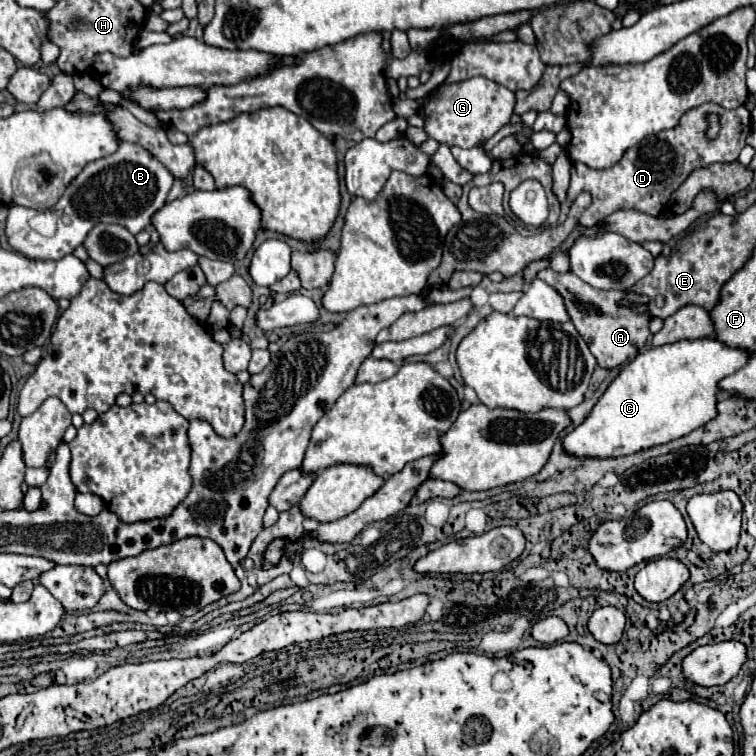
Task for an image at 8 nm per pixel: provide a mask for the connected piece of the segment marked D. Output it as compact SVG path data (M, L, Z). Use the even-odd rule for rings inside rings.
M704 104L704 106L692 108L690 112L686 112L684 118L680 118L680 126L646 136L640 144L632 146L618 164L614 164L608 170L592 170L576 162L572 166L572 178L570 178L566 200L560 206L558 223L565 221L570 204L573 204L574 198L580 192L590 192L592 196L592 204L582 214L582 228L592 228L608 214L616 210L624 210L624 208L636 208L650 216L660 216L668 208L668 200L672 192L678 190L680 184L694 170L716 164L716 162L738 160L738 154L746 146L746 138L750 132L752 132L752 116L744 106L738 106L736 110L726 110L718 104ZM708 110L718 112L722 118L720 136L714 142L702 140L702 114ZM680 156L682 156L682 166L680 166Z

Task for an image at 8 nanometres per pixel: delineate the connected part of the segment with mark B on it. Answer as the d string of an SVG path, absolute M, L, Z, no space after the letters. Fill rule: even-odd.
M120 142L120 148L114 152L114 154L110 154L110 156L106 156L106 158L100 158L100 160L94 160L94 162L90 162L70 184L68 184L68 188L66 188L66 194L62 196L62 200L56 204L56 208L52 210L52 212L56 212L56 210L60 210L62 212L62 216L60 216L60 220L58 220L58 230L56 230L56 234L54 236L42 236L42 234L38 234L32 226L30 226L30 220L32 220L32 216L36 216L34 214L34 210L30 210L30 208L24 208L24 206L12 206L10 208L10 214L8 214L8 218L6 218L6 236L8 236L8 242L10 242L10 246L16 250L16 252L20 252L20 254L24 254L24 256L28 256L28 258L34 258L34 260L60 260L60 258L64 258L66 254L72 254L74 252L74 248L76 246L80 246L82 242L84 242L84 238L88 236L88 232L96 226L96 224L100 224L100 222L112 222L112 224L120 224L120 226L126 226L132 234L138 234L138 232L142 232L142 230L146 230L146 228L150 228L152 226L152 216L162 208L162 204L164 204L164 200L166 200L166 196L168 196L168 192L170 192L170 188L172 188L172 182L174 182L174 176L148 152L148 150L144 150L142 146L138 146L138 144L130 144L130 142Z

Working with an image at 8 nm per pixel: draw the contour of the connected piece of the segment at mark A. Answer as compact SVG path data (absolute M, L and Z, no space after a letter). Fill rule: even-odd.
M544 268L538 272L538 278L548 282L550 286L554 286L560 296L566 302L566 310L570 314L572 324L576 326L576 330L580 332L580 336L586 340L590 352L594 354L594 358L598 360L598 366L604 370L616 368L632 358L636 358L636 354L642 350L642 346L646 346L648 340L648 322L650 318L646 314L636 314L630 308L622 308L618 306L618 300L624 296L618 290L598 290L592 288L590 284L582 282L574 272L554 272L552 268Z

